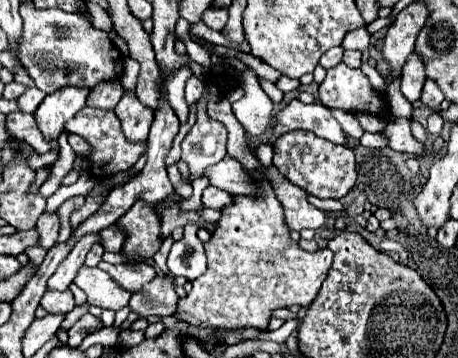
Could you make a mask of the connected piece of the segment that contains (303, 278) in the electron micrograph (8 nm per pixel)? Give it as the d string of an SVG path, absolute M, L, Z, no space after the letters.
M251 171L253 181L257 183L259 195L233 195L233 203L221 209L221 219L217 221L217 229L211 239L205 243L207 255L207 271L197 281L193 281L193 289L185 299L179 299L177 317L199 327L259 327L265 329L273 309L279 307L309 307L315 299L321 283L327 277L327 271L333 263L331 249L317 249L313 253L303 251L289 237L289 229L285 229L285 217L281 203L277 201L271 183L263 177L263 171Z

